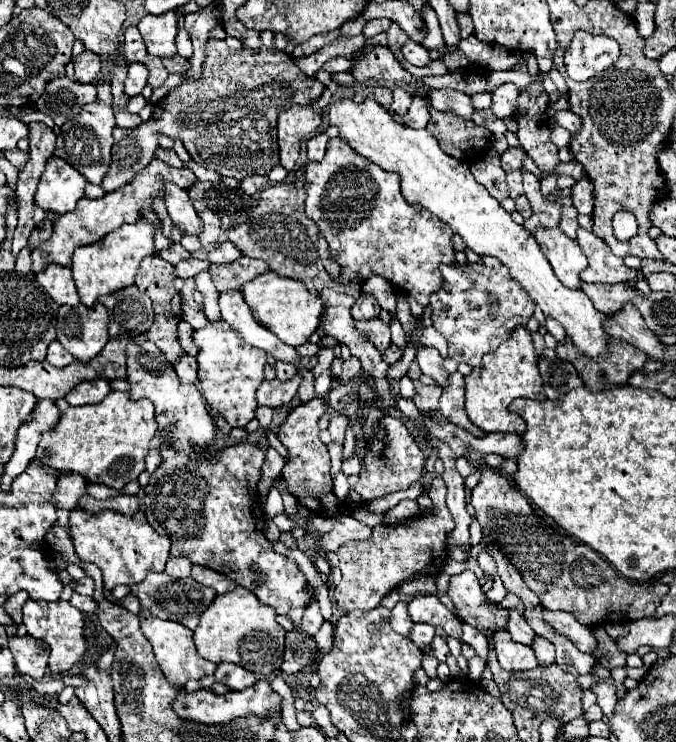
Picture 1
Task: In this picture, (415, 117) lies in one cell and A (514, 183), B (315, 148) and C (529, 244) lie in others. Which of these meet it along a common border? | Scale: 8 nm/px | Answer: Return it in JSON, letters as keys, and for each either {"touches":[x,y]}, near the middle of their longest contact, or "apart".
{"A":"apart","B":"apart","C":{"touches":[412,127]}}

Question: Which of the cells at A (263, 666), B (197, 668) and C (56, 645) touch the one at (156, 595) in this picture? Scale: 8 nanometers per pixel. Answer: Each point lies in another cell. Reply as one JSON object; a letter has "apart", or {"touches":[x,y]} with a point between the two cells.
{"A":{"touches":[203,611]},"B":{"touches":[167,619]},"C":"apart"}

